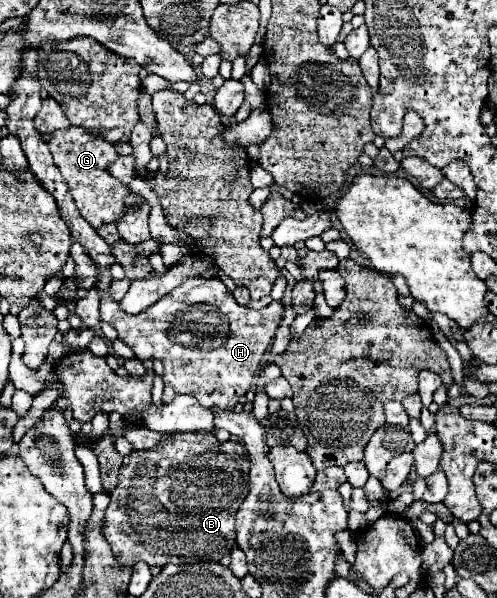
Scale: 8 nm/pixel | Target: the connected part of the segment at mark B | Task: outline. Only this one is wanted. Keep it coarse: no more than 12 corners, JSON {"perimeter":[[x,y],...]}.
{"perimeter":[[210,432],[124,458],[122,568],[220,562],[250,454]]}

